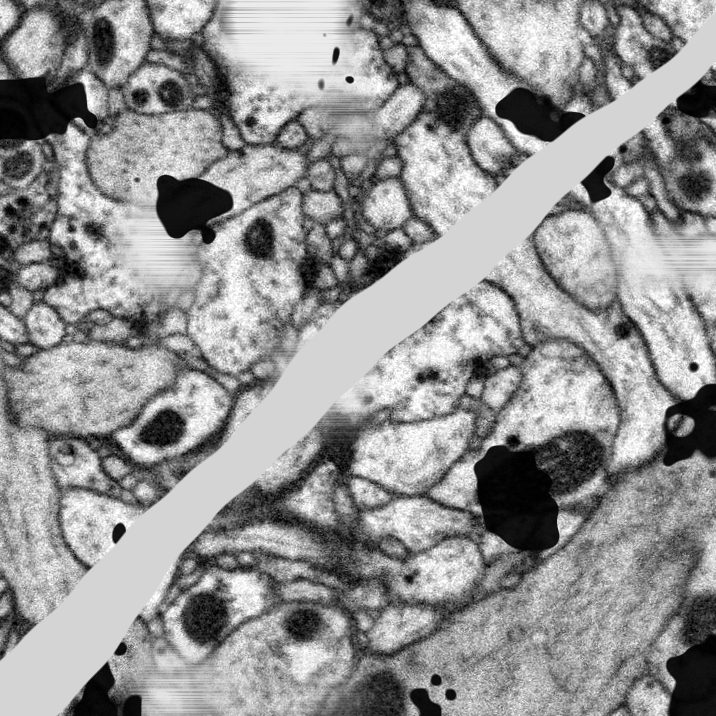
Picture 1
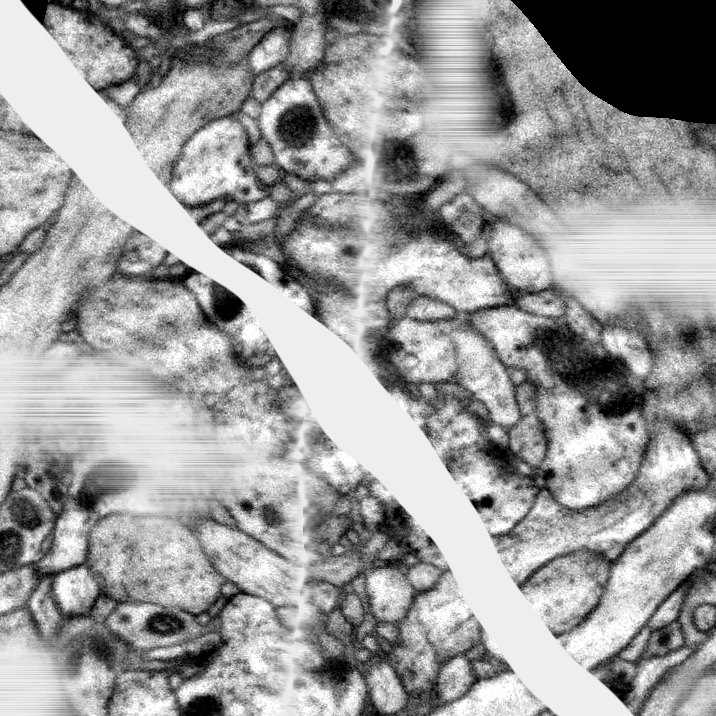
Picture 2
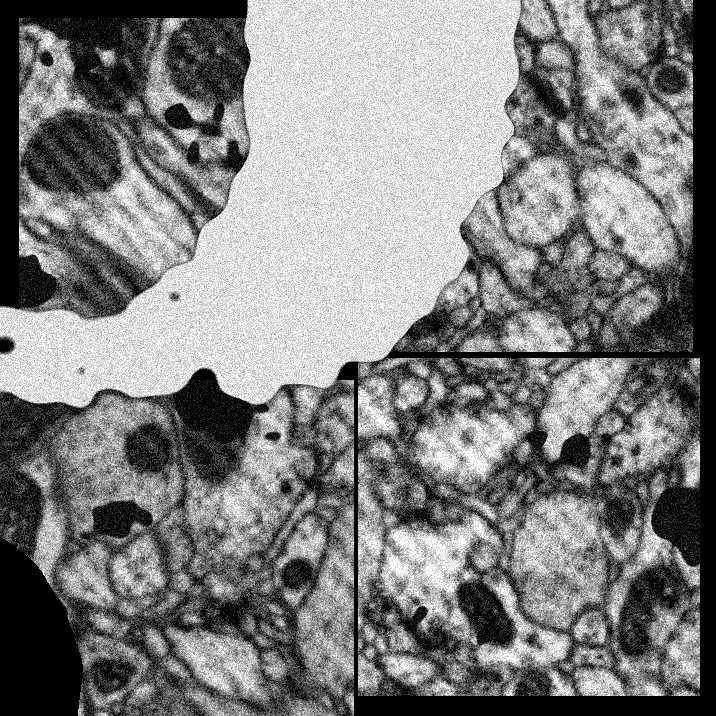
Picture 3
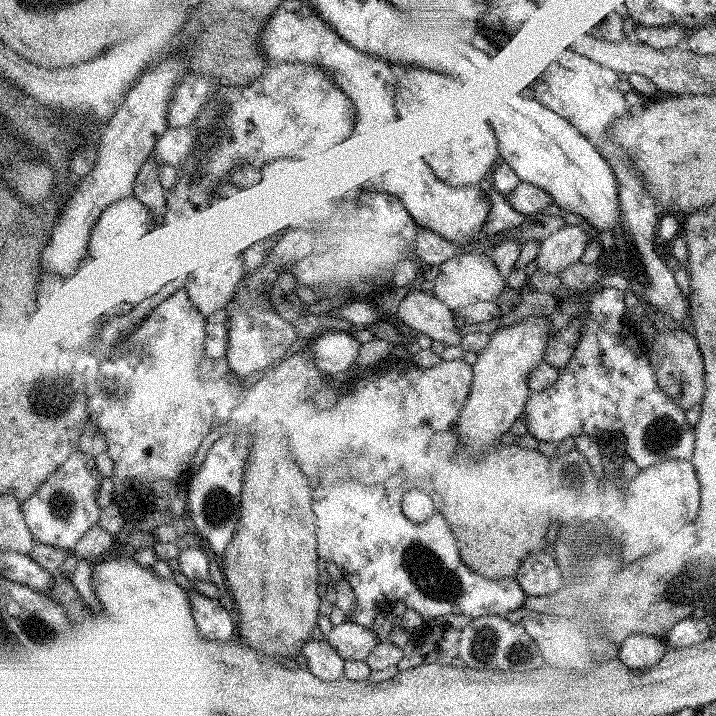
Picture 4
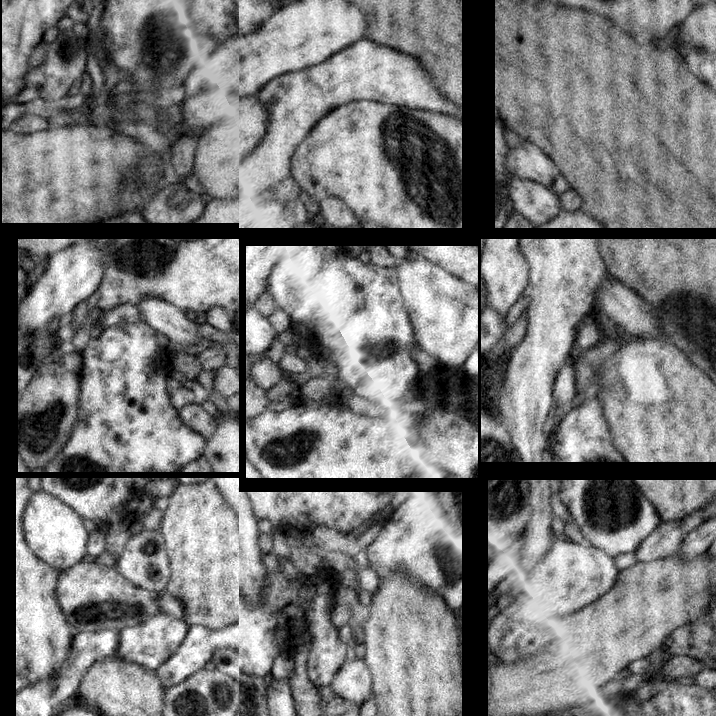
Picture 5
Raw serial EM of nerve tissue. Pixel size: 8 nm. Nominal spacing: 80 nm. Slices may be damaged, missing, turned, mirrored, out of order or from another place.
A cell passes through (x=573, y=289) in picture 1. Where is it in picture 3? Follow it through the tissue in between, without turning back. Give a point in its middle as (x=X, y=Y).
(x=536, y=203)

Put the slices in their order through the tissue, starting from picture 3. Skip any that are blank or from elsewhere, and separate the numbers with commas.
3, 4, 2, 1, 5

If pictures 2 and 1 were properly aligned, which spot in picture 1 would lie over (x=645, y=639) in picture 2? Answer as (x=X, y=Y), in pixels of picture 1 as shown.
(x=662, y=221)

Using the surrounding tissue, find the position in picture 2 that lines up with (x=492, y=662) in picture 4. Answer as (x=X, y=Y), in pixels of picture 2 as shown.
(x=8, y=515)

